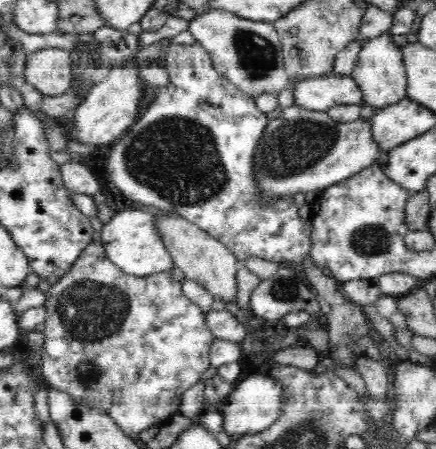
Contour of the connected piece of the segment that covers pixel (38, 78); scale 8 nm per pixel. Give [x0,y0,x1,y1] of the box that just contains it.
[25,48,73,96]

